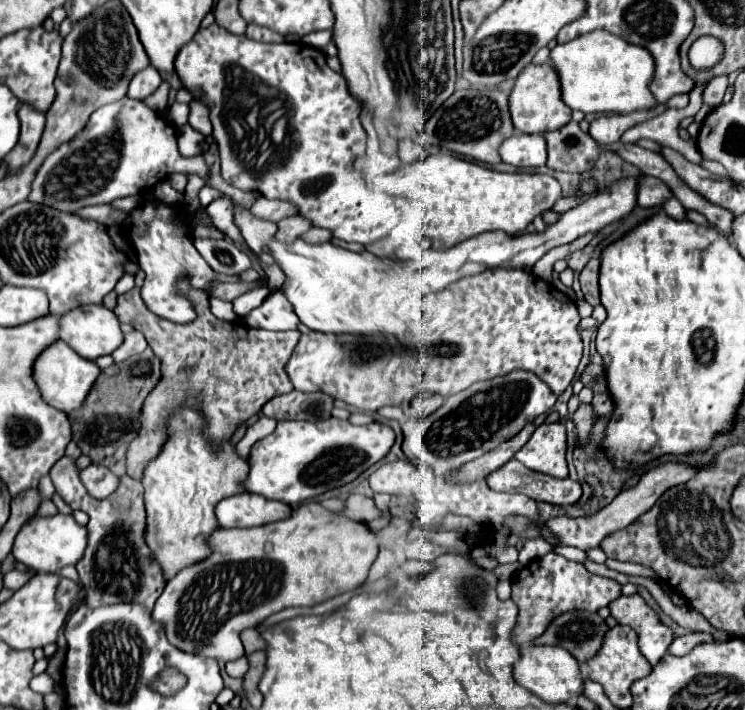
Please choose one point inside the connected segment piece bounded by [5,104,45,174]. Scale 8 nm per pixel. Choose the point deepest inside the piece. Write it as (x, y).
(32, 121)

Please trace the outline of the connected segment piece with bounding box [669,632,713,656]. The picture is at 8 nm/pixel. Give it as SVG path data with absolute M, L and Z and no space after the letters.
M691 632L691 634L685 634L681 638L675 638L669 646L669 654L675 654L675 656L685 656L689 654L697 644L701 642L711 642L711 634L703 634L703 632Z

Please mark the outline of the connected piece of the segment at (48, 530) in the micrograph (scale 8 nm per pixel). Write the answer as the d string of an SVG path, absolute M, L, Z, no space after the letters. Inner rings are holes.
M57 514L57 516L49 516L49 518L31 518L17 534L15 538L15 544L13 544L13 556L17 562L29 566L31 570L35 572L59 572L61 568L65 566L75 566L79 562L79 558L83 558L83 550L87 548L87 528L85 526L79 526L73 516L63 516L63 514Z

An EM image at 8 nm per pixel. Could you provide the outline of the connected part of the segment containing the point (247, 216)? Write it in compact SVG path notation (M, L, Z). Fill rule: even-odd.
M235 208L235 224L239 226L241 236L245 238L245 242L249 244L249 248L255 254L259 254L263 250L265 242L269 240L269 236L275 234L275 224L273 222L255 218L251 212L239 210L239 208Z

